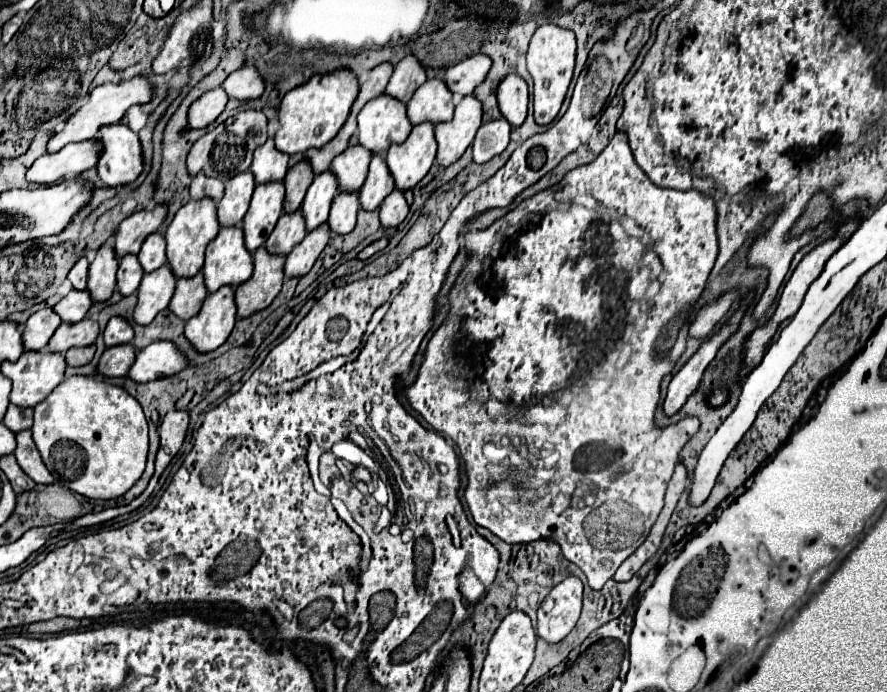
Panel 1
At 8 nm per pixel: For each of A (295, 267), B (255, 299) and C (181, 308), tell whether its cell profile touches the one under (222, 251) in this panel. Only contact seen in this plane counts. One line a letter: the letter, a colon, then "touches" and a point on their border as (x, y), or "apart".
A: apart
B: touches (251, 273)
C: touches (204, 282)

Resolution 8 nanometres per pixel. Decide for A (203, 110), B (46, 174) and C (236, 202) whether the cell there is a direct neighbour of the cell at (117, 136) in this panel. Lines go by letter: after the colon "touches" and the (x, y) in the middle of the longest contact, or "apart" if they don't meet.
A: apart
B: touches (101, 150)
C: apart

